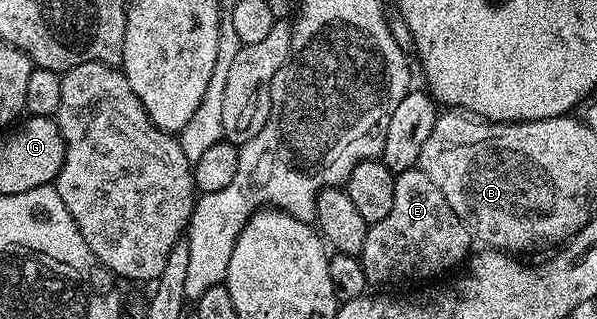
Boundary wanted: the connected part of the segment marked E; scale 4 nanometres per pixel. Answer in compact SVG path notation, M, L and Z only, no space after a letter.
M420 168L405 170L395 177L394 187L396 196L392 199L392 209L388 211L388 216L384 216L384 220L379 222L369 223L364 236L364 248L360 257L367 283L374 288L390 288L386 286L393 282L418 282L421 278L446 274L462 261L463 265L471 253L472 231L460 220L460 216L456 216L456 212L452 212L448 200L444 200L444 192L440 192L440 188L432 184L432 176L428 176Z

